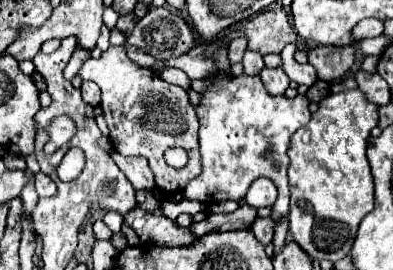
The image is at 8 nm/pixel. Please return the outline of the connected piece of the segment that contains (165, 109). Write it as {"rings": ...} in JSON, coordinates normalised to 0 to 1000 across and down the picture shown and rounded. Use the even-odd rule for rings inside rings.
{"rings":[[[280,174],[254,204],[254,219],[219,219],[198,263],[198,285],[209,300],[239,300],[254,337],[260,337],[260,411],[265,441],[280,478],[280,522],[285,544],[310,567],[310,574],[361,574],[377,589],[382,626],[397,663],[397,693],[417,715],[453,715],[473,693],[483,663],[494,663],[504,641],[514,641],[514,604],[509,604],[509,559],[504,559],[504,433],[494,396],[478,381],[478,344],[463,322],[433,315],[402,285],[402,270],[387,270],[377,256],[356,256],[346,233],[336,233],[321,204],[321,174]],[[427,544],[463,544],[478,559],[483,596],[468,626],[443,626],[422,611],[417,596],[417,559]]]}

